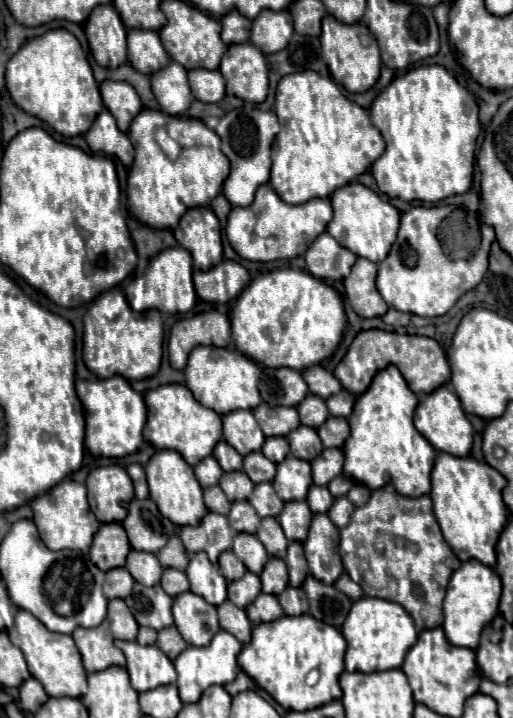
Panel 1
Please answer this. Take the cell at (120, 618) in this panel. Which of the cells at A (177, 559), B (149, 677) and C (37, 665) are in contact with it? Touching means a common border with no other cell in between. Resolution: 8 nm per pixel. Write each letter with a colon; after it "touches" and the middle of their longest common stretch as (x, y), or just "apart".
A: apart
B: touches (120, 649)
C: touches (79, 652)

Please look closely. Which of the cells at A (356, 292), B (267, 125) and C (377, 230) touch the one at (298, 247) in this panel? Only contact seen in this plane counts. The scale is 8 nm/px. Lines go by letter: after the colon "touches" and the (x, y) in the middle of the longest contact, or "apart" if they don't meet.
A: apart
B: touches (253, 197)
C: touches (332, 214)

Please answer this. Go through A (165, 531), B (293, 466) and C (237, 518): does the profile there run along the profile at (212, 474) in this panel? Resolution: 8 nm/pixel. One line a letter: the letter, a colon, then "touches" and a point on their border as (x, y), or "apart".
A: apart
B: apart
C: apart

